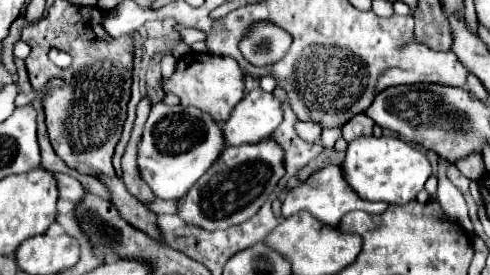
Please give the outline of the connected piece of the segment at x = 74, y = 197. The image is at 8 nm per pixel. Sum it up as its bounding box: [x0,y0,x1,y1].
[55,173,87,203]

